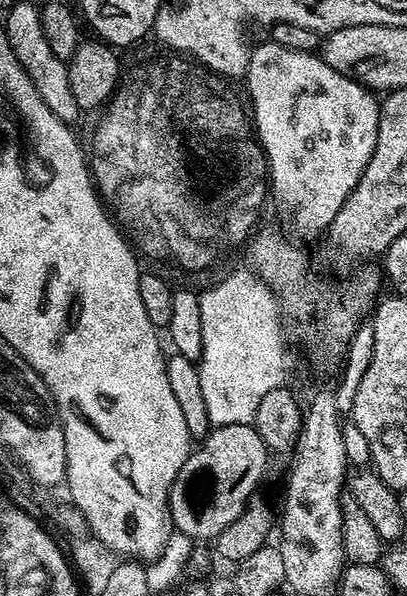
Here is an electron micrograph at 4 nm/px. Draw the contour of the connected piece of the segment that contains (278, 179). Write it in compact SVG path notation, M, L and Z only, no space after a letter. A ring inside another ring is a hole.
M273 42L265 43L251 51L250 58L246 61L244 83L246 92L250 95L248 108L252 113L252 127L258 143L266 153L272 200L278 203L279 210L286 215L295 237L325 233L336 218L340 206L344 206L352 190L356 190L372 158L372 150L376 150L380 100L371 89L365 88L353 76L332 70L332 66L328 66L321 55L288 50L288 46Z

